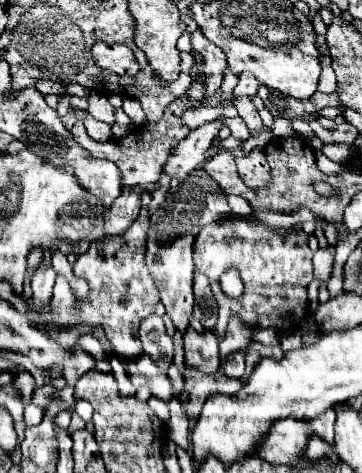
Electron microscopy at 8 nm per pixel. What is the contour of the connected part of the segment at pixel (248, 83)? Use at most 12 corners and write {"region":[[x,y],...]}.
{"region":[[240,74],[234,96],[254,96],[260,82]]}

